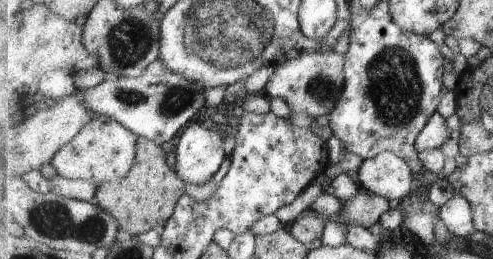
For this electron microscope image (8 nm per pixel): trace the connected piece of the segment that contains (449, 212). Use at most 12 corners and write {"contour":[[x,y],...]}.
{"contour":[[455,195],[438,216],[452,235],[476,232],[472,206]]}

